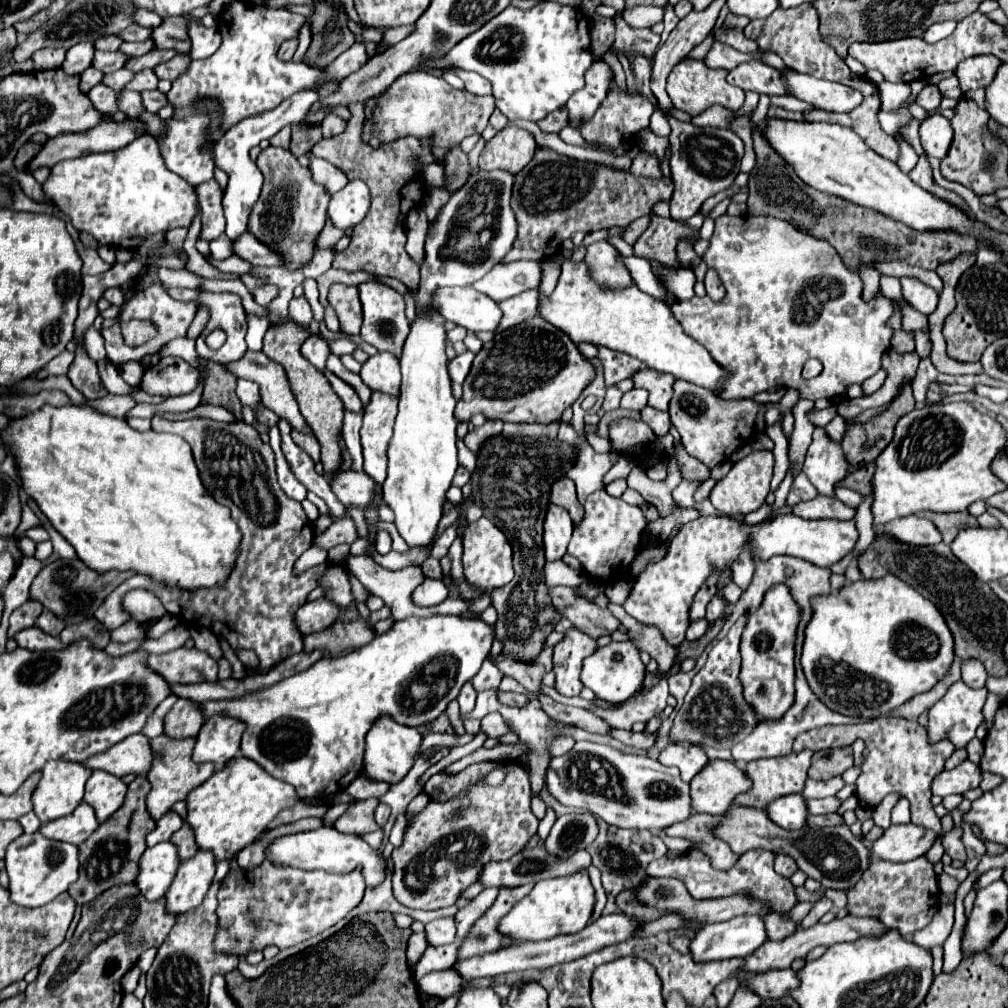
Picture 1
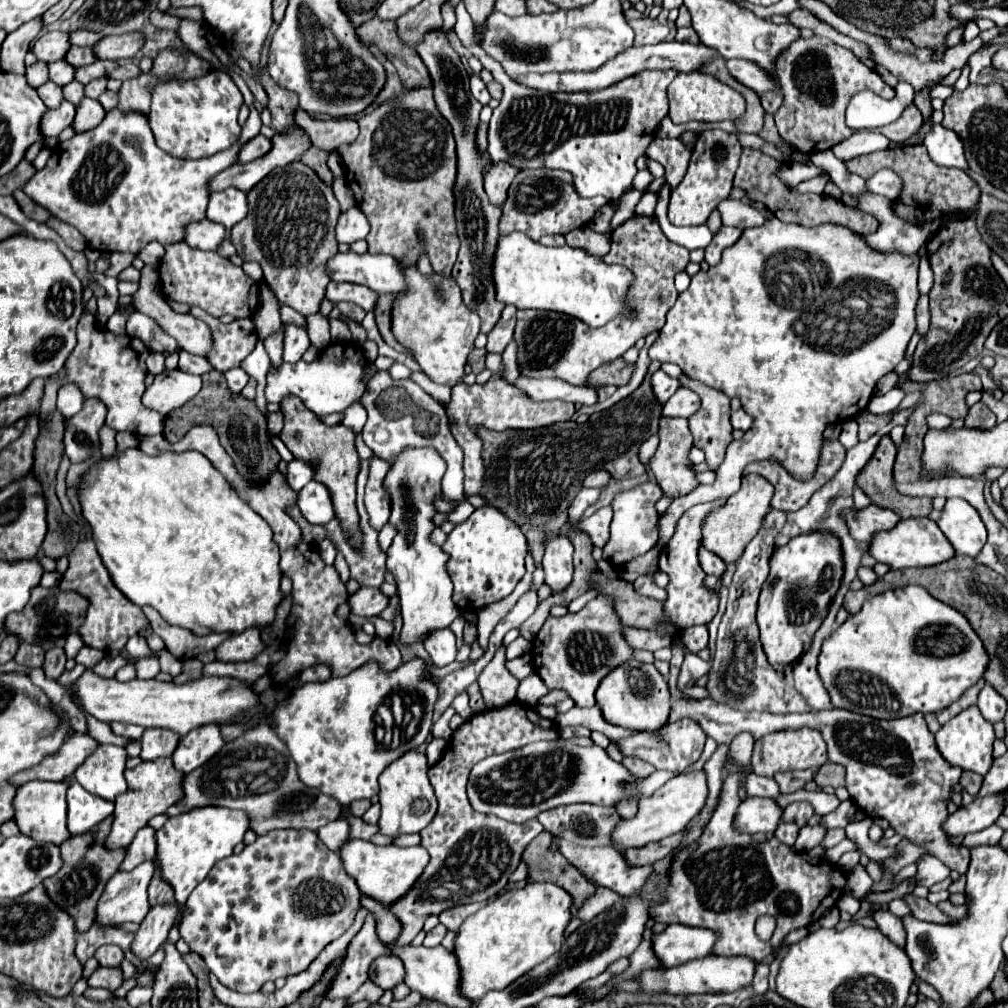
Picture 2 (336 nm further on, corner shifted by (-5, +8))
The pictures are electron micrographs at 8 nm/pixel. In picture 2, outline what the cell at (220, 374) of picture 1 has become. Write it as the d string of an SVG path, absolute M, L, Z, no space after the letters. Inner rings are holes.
M207 372L201 378L203 378L201 392L195 398L191 398L187 404L183 404L181 408L177 408L177 410L173 410L169 414L169 418L165 420L163 436L169 442L177 442L193 426L197 426L197 424L209 424L209 426L213 426L217 430L217 434L221 438L221 444L225 446L225 450L235 460L239 472L247 480L261 482L263 478L267 478L277 468L277 464L281 460L279 452L269 442L267 420L259 414L255 402L249 402L241 394L233 394L227 388L227 382L225 382L225 378L223 378L221 372Z

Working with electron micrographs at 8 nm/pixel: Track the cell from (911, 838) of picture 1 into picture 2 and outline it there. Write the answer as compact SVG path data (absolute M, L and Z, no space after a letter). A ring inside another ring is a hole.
M991 794L981 800L977 798L969 806L961 806L953 814L949 814L943 824L943 830L947 836L965 836L971 832L979 832L999 818L1003 806L1003 794Z

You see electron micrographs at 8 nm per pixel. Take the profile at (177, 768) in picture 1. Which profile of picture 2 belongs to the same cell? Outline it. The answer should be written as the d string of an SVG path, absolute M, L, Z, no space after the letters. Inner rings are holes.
M171 756L161 758L161 760L151 760L151 762L141 762L135 768L125 770L125 778L129 784L129 792L117 796L115 800L115 822L111 828L111 834L105 840L107 848L125 848L129 840L157 814L167 812L171 804L181 800L181 780L185 778L183 772L177 772L173 766Z

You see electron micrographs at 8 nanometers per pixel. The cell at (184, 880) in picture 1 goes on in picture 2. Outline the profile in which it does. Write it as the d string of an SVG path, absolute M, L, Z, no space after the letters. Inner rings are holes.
M157 904L157 908L151 908L149 914L145 916L145 920L141 922L141 928L135 934L135 942L131 946L131 950L139 956L139 958L149 958L151 954L155 954L159 950L159 946L167 940L167 934L171 930L171 926L175 924L179 906L173 904Z

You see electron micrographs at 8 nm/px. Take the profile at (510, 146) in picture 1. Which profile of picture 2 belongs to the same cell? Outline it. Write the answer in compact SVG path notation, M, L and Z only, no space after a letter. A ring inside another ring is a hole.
M491 164L491 168L485 174L485 192L491 200L491 204L503 206L507 198L507 188L513 182L515 174L519 170L513 168L511 164Z

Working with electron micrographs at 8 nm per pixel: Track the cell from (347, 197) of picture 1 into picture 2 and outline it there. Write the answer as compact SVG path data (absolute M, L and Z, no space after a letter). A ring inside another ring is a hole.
M353 206L341 212L337 222L337 242L353 244L357 240L363 240L367 234L369 234L369 220L363 216L361 208Z

